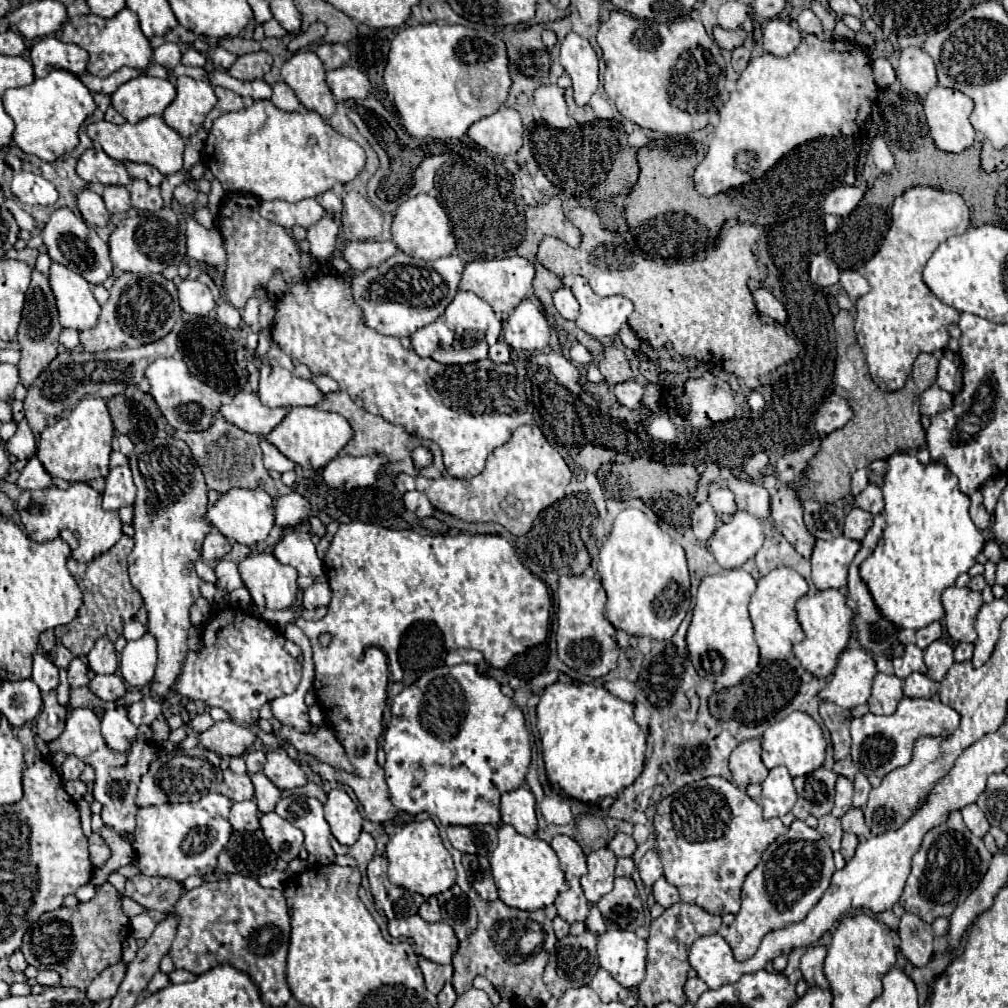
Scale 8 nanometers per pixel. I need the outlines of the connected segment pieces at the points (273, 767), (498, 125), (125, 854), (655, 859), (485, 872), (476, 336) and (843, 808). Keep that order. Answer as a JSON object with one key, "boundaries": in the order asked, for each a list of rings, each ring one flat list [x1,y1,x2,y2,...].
{"boundaries":[[[267,749,267,763,263,773,279,789,295,789,307,783,305,771,285,753,285,749]],[[499,107,493,115,475,121,469,131,469,139,473,139,479,147,487,149,493,155,505,157,517,153,523,145,523,123,515,109]],[[104,825,100,835,111,849,111,857,101,867,95,869,93,879,91,879,91,885,95,885,95,887,107,883,107,877,111,873,115,873,119,867,129,865,133,861,133,847,127,841,123,841,113,829]],[[655,849,645,853,645,857,637,865,637,871,639,871,645,887,651,889,653,883,663,875,663,865,661,865,661,859,659,859,659,855,657,855]],[[463,855,463,867,471,887,487,901,497,899,497,887,491,875,491,865,487,857,481,855]],[[459,291,445,309,445,313,439,317,439,321,417,329,411,335,411,343,417,355,431,357,445,365,473,363,479,359,487,359,489,345,485,335,500,335,501,331,502,322,495,317,491,305,485,299,477,297,475,293]],[[837,777,837,795,835,795,835,807,831,809,833,817,843,817,851,809,853,799,853,783,849,779]]]}

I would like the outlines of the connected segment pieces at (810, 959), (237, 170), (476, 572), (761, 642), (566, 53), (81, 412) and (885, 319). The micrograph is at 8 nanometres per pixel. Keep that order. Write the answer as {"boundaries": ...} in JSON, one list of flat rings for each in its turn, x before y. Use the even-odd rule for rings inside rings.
{"boundaries":[[[809,947,805,951,805,955,801,957,801,965,799,971,803,975,803,979,807,981,809,987,819,987,819,989,829,989,829,983,823,975,823,961,825,961,827,949,825,947]],[[255,101,243,111,225,113,215,119,203,151,205,165,221,181,227,193,251,193,259,199,283,199,289,203,317,197,323,191,329,191,335,181,349,183,365,167,365,151,355,141,339,135,321,119,319,113,285,113,279,111,271,101]],[[351,521,339,525,331,547,325,555,325,571,329,585,333,589,327,615,321,621,303,621,297,619,295,625,307,635,313,647,315,663,315,681,313,689,317,703,325,715,325,725,333,731,345,755,353,765,353,773,335,769,323,761,317,761,309,753,299,753,305,765,309,765,321,779,329,783,349,785,359,803,365,807,365,817,373,823,391,821,397,815,397,807,389,799,383,767,377,763,377,741,383,733,383,709,387,705,387,695,353,695,353,669,367,647,379,647,385,651,389,661,390,679,400,682,403,670,399,663,399,643,401,635,415,621,435,623,445,639,445,647,463,649,471,647,483,653,485,661,497,669,503,669,513,655,523,653,525,649,539,645,547,639,549,617,551,617,551,597,547,585,535,577,527,567,523,567,515,555,515,549,505,537,498,534,427,534,419,535,415,531,393,531,373,523],[319,629,325,629,331,635,329,647,319,647]],[[789,567,773,569,769,575,759,579,757,589,755,589,755,593,751,597,751,603,749,603,749,613,751,613,751,621,755,625,757,645,759,645,759,653,761,653,763,659,785,661,793,655,793,651,791,651,793,645,803,639,803,629,797,621,795,603,805,593,807,593,805,579]],[[569,33,561,43,561,65,573,81,575,103,587,105,599,85,599,58,595,49,585,37]],[[83,399,69,417,59,419,53,427,45,427,39,439,37,457,51,477,75,481,91,481,109,473,109,453,113,439,113,423,103,399]],[[911,187,893,201,891,227,863,273,871,291,855,303,857,343,867,359,871,379,881,391,897,391,903,387,919,353,939,353,945,349,949,341,947,327,959,321,959,311,941,303,923,283,921,273,939,243,961,235,967,227,969,209,957,193]]]}

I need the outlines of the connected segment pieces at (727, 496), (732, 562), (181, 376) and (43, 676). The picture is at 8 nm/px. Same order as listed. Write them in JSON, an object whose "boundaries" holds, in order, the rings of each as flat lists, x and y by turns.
{"boundaries":[[[709,489,709,499,707,501,713,505,713,509,715,509,717,515,723,515,723,513,733,515,735,513,733,495,727,489]],[[737,511,733,519,721,525,709,539,711,553,723,569,737,569,755,557,765,541,761,521,747,511]],[[159,357,145,369,145,377,151,383,151,395,157,401,161,413,173,425,175,429,181,431,203,431,203,427,211,425,211,419,217,415,221,401,215,389,207,387,195,375,189,373,187,365,183,359,175,357]],[[35,653,31,679,37,683,37,687,43,693,47,693,51,689,57,689,57,685,59,685,59,669,43,653]]]}

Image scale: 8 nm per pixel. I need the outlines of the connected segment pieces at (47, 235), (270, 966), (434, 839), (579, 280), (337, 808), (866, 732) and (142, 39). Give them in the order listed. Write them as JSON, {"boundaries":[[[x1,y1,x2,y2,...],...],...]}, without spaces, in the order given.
{"boundaries":[[[57,209,51,219,47,221,43,229,43,243,49,249,49,257,57,263,63,263,65,267,71,267,71,271,79,271,89,283,101,285,113,271,111,259,109,259,109,247,107,243,95,233,93,227,89,227,81,217,77,217,69,209]],[[231,875,229,879,185,891,173,913,181,917,179,931,169,949,177,969,201,975,217,965,231,965,253,979,267,1007,287,1005,291,991,285,981,285,963,291,925,283,891,265,889,251,877]],[[431,819,407,823,399,833,389,839,385,855,389,861,389,879,397,887,405,887,411,893,431,897,455,885,455,865,451,853,445,849,439,837,439,829]],[[567,275,561,280,573,291,575,299,581,305,579,317,575,321,577,327,597,339,617,335,619,329,627,323,629,315,633,313,633,303,629,299,619,295,615,297,595,295,587,279,583,279,583,275]],[[333,787,325,803,325,819,331,825,333,837,341,845,353,845,359,839,363,817,357,803,347,795,345,789]],[[903,697,897,711,889,717,867,713,851,721,851,759,857,769,871,777,885,777,893,769,911,761,913,743,923,735,947,735,959,725,959,713,943,705,939,699,911,699]],[[127,7,121,9,115,17,103,19,97,15,81,15,73,17,63,25,61,33,63,43,75,43,83,47,89,53,87,61,87,71,97,77,109,77,111,73,119,71,121,67,135,67,135,69,147,69,151,63,151,47,147,37,139,31,139,19,133,11]]]}

